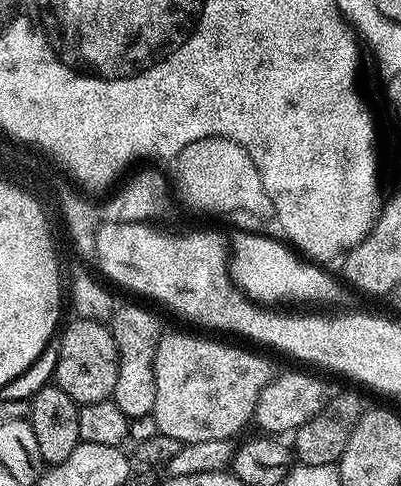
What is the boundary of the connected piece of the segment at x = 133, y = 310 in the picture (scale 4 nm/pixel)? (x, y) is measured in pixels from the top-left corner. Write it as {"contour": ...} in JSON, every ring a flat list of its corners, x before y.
{"contour":[[119,303,116,304,115,312,111,314,109,328,119,352,117,387,113,387,110,400,115,401,121,411,125,411,128,419,154,413,157,399,155,356,161,336,158,319,139,305]]}

